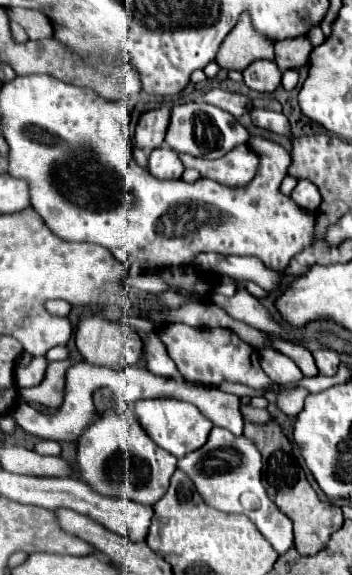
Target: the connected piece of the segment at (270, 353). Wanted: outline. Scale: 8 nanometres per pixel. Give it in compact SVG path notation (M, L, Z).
M262 349L260 363L262 363L264 373L270 379L276 379L276 383L296 383L302 379L302 373L296 367L296 363L274 349Z

